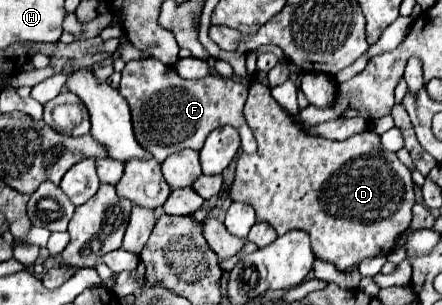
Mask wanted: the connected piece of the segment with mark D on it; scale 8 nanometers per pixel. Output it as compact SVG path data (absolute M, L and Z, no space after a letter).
M260 82L250 86L244 116L256 136L258 152L252 156L240 154L238 158L236 178L230 188L230 198L234 202L250 204L256 210L256 220L272 224L278 236L294 228L306 230L310 234L314 256L334 264L341 271L358 266L366 258L388 256L394 252L398 238L412 224L412 206L416 202L414 182L410 170L396 154L382 150L380 136L374 130L360 132L346 140L312 136L298 126L294 116L270 96L270 88Z

